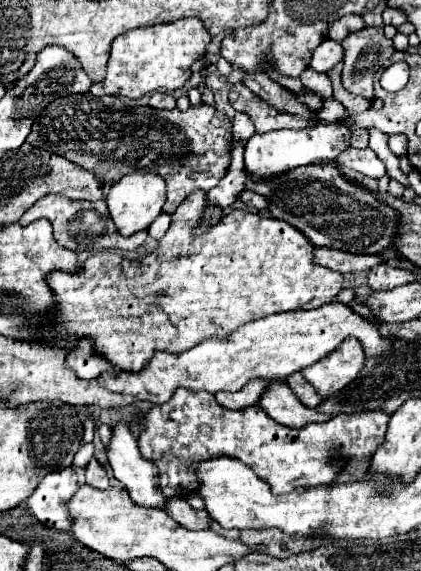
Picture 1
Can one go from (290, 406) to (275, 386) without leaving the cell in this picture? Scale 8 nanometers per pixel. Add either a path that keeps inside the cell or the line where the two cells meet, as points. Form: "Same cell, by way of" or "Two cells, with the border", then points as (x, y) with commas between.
Same cell, by way of (283, 396)

